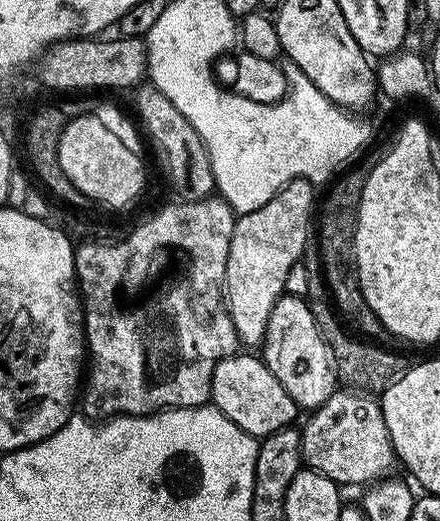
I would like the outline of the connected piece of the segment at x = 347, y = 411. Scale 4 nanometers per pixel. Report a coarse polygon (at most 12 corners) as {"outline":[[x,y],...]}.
{"outline":[[335,390],[300,425],[304,467],[338,486],[395,468],[380,403]]}

